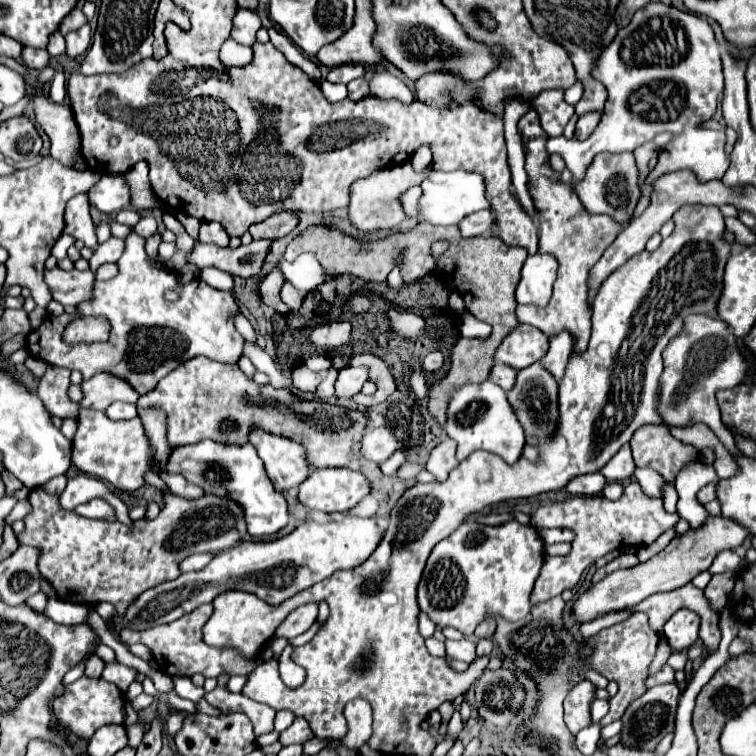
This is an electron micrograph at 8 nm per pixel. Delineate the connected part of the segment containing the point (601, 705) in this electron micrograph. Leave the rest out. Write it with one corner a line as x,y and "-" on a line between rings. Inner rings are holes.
594,700
592,704
592,722
600,724
600,720
608,714
608,700

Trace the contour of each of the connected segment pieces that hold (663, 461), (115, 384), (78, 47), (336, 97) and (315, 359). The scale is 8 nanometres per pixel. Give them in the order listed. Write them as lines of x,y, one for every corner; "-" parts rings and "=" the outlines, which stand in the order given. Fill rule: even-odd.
663,425
641,426
629,443
638,468
652,468
670,482
676,480
684,464
700,458
700,452
694,446
676,440
=
112,374
92,376
86,384
82,384
82,392
84,400
80,402
80,406
92,410
104,410
110,402
116,400
130,402
138,408
138,398
140,398
140,394
126,380
120,380
120,376
=
88,24
72,34
66,34
66,54
70,58
82,56
91,44
91,37
91,27
=
320,80
318,84
320,84
322,94
324,94
326,100
330,100
330,102
340,102
340,100
348,98
348,90
346,90
344,84
330,84
328,80
=
312,356
306,360
306,366
312,371
328,370
332,366
332,362
326,356

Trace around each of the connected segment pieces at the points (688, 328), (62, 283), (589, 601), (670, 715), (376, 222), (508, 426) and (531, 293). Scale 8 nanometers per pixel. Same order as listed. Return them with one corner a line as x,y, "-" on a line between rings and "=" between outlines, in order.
688,316
684,320
684,332
676,336
664,350
664,372
660,376
658,414
662,422
670,426
706,424
724,444
732,456
744,456
734,442
734,436
720,422
720,410
716,404
716,392
720,388
734,388
746,380
750,362
740,352
736,336
722,320
708,316
=
55,266
52,270
48,270
48,278
44,280
56,302
60,302
62,306
78,306
80,302
92,300
96,274
92,270
64,272
=
722,514
710,516
708,524
704,524
704,528
696,528
696,532
688,530
688,532
676,536
660,554
652,556
648,562
638,564
628,570
616,570
616,572
608,574
604,580
600,580
598,584
594,584
586,594
582,594
580,598
574,600
574,614
576,614
578,622
588,622
606,612
634,606
634,604
642,602
644,598
648,598
650,594
680,588
682,584
688,584
700,572
708,570
712,560
720,552
738,548
746,540
746,536
750,536
748,528
744,528
742,524
736,524
736,520
728,520
=
664,684
650,688
640,700
632,702
628,710
624,712
624,728
622,728
622,744
628,746
644,746
644,748
656,748
658,742
668,734
668,730
674,730
674,714
678,706
678,686
676,684
=
408,160
404,164
394,164
392,168
390,166
380,168
362,180
356,180
350,188
350,206
348,206
352,226
358,228
360,232
381,230
381,238
390,235
392,228
396,228
406,218
402,208
402,194
412,186
420,186
432,170
434,168
430,166
424,172
416,172
412,162
=
490,380
482,384
466,384
452,394
446,432
452,440
458,442
456,458
460,462
476,450
488,450
492,454
498,454
508,464
514,464
522,456
524,428
520,426
520,420
516,420
516,412
512,412
506,392
=
544,252
530,254
522,268
522,280
516,288
518,304
538,304
538,306
548,304
552,284
556,280
556,270
558,270
556,256

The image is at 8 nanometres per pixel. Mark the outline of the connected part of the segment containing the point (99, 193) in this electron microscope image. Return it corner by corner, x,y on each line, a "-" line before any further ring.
104,173
90,188
90,203
102,213
119,212
130,207
130,190
122,174

